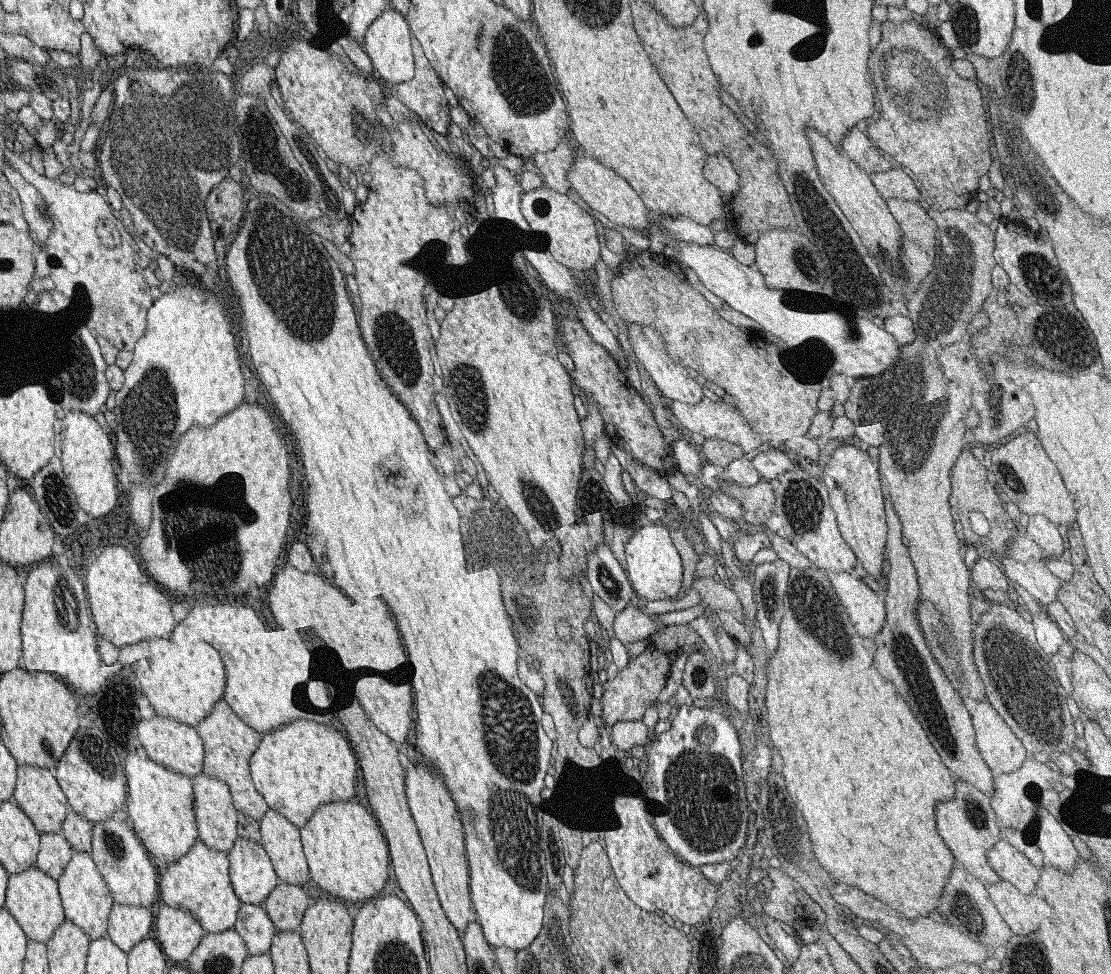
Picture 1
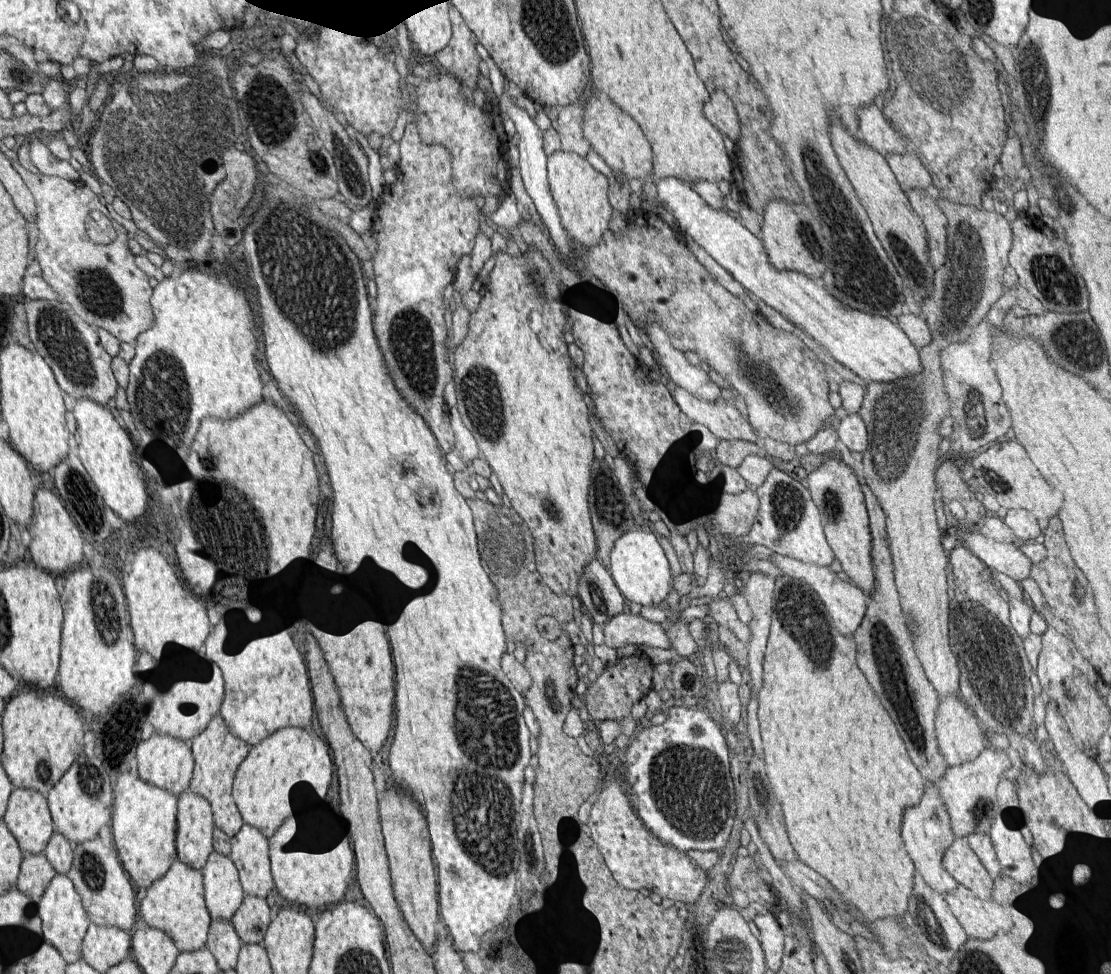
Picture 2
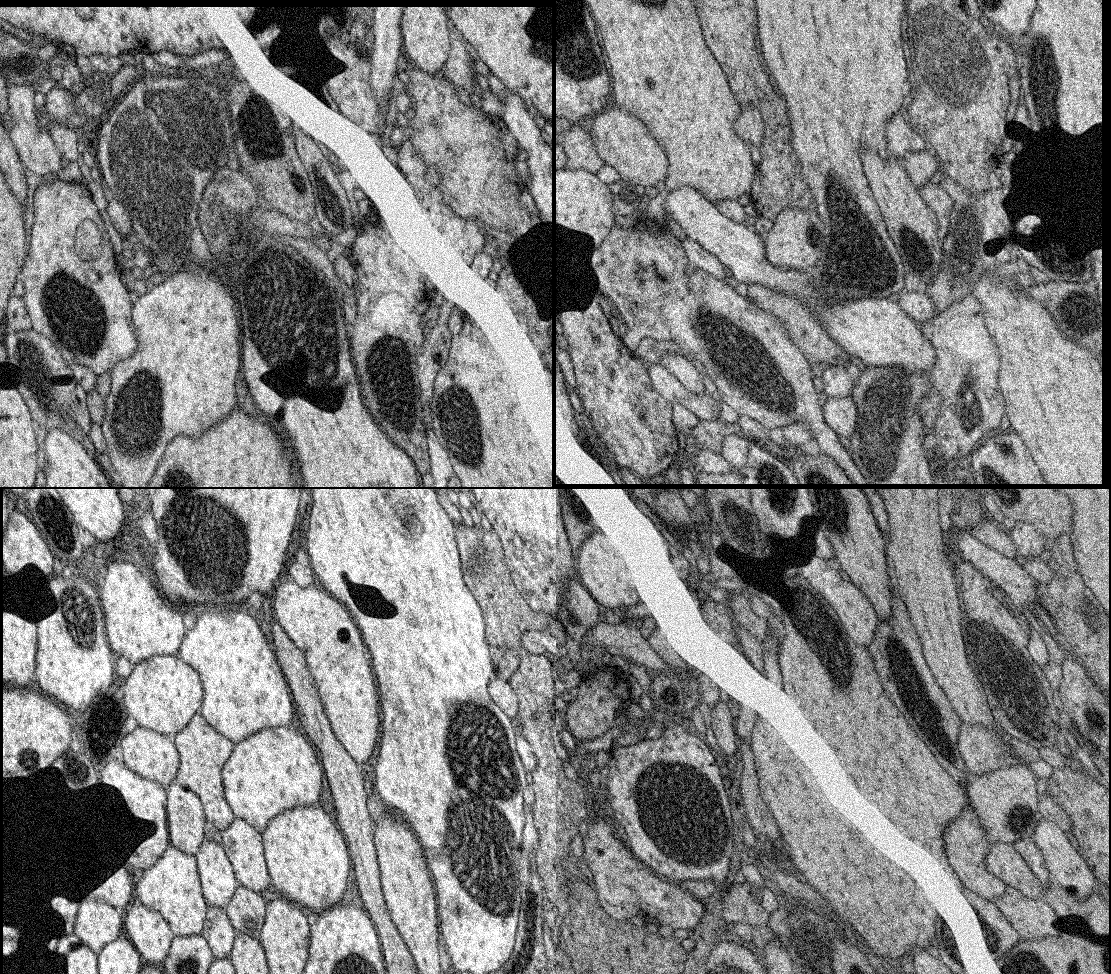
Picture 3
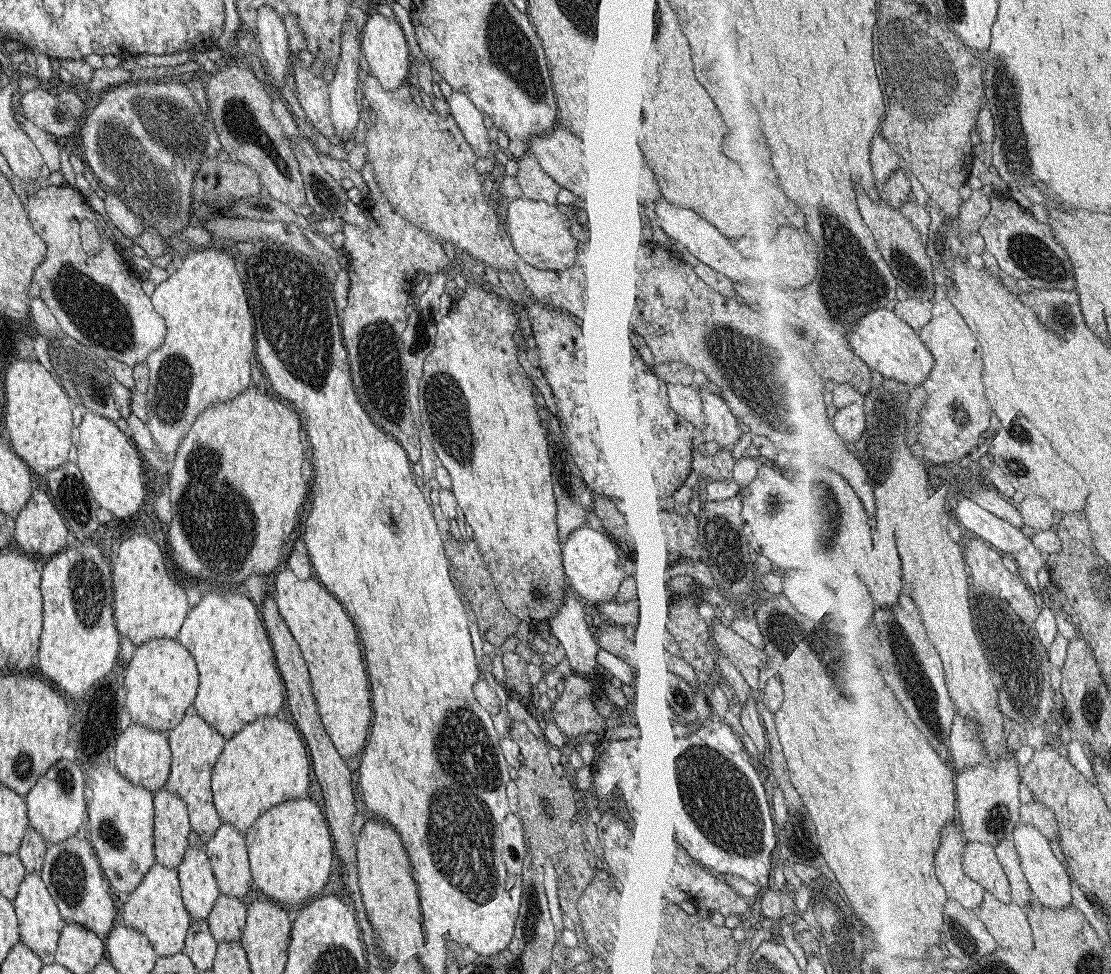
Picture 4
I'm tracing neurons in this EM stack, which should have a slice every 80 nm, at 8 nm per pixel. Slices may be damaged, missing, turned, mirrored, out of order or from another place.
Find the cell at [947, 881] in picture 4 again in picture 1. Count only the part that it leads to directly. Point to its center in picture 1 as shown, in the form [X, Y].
[968, 822]

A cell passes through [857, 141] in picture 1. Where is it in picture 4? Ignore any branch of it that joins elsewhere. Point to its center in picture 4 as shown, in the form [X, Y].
[883, 158]

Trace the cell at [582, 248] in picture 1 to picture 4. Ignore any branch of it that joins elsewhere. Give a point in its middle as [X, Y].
[541, 235]

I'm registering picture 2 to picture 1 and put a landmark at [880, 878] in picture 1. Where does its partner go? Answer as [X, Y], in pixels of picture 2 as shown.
[850, 872]

